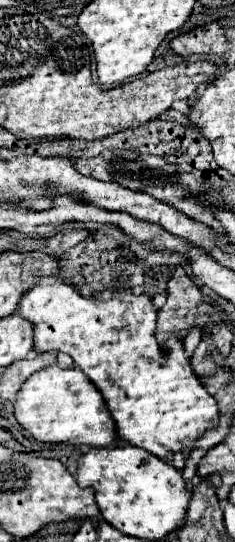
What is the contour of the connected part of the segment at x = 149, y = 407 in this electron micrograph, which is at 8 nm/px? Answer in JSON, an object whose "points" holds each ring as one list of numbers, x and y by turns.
{"points":[[44,282,32,286,20,300,18,314,34,326,34,350,40,352,66,352,74,358,74,364,94,382,102,392,108,410,116,422,120,440,132,446,144,448,168,462,176,470,184,468,196,440,212,426,218,424,218,404,200,384,190,368,190,360,184,356,184,344,176,338,166,342,166,350,156,344,156,310,152,298,146,294,134,296,132,292,114,292,110,298,84,298,74,286,64,282]]}

